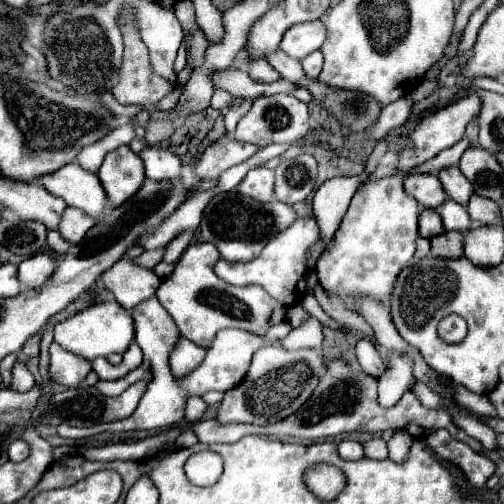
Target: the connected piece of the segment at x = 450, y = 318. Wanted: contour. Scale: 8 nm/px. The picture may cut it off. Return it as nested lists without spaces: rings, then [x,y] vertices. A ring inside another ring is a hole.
[[[447,315],[439,323],[439,337],[447,343],[459,343],[467,335],[467,323],[459,315]]]

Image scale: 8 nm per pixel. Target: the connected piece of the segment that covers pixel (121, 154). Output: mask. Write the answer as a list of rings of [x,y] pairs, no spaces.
[[[119,147],[109,153],[97,173],[107,199],[113,207],[123,205],[127,197],[133,197],[145,179],[145,167],[139,155],[135,155],[129,147]]]

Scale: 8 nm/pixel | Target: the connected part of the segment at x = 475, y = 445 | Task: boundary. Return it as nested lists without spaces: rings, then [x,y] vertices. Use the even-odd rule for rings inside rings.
[[[331,359],[327,363],[327,371],[321,377],[317,389],[313,391],[309,401],[297,413],[293,413],[291,417],[287,417],[279,423],[273,423],[267,427],[249,425],[249,429],[255,435],[265,435],[265,437],[275,437],[275,439],[283,439],[283,437],[323,439],[323,437],[335,437],[339,433],[351,433],[351,431],[381,433],[387,429],[407,431],[415,439],[425,439],[429,433],[433,433],[437,429],[447,429],[455,439],[465,441],[471,449],[483,453],[483,445],[479,441],[475,441],[473,437],[467,437],[467,433],[463,433],[463,429],[459,429],[451,421],[451,415],[447,411],[425,409],[411,391],[403,393],[403,397],[399,399],[399,403],[395,407],[383,409],[377,403],[377,379],[367,375],[361,369],[353,369],[349,363],[345,363],[341,359]]]

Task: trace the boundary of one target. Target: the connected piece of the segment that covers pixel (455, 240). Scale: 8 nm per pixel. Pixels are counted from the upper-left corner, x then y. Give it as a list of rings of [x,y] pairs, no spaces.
[[[445,231],[431,239],[431,255],[439,259],[463,257],[463,235],[459,231]]]

